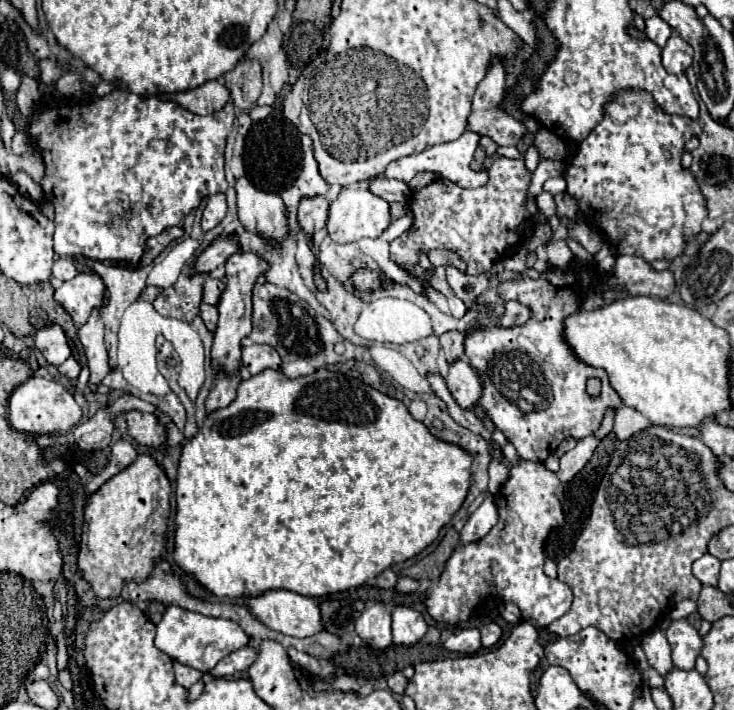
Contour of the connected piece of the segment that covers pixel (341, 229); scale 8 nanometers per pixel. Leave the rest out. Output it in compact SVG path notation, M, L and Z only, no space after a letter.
M357 182L357 184L341 188L337 198L331 202L327 232L333 242L347 244L347 242L357 242L361 238L377 238L389 226L389 222L391 222L389 204L383 198L375 196L367 188L367 182Z

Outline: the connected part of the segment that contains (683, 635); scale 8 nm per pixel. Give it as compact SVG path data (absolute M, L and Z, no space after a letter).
M675 620L667 628L667 640L673 652L673 664L679 670L695 668L695 660L703 648L699 632L687 620Z

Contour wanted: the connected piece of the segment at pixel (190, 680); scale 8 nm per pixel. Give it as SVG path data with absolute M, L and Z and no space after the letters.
M175 662L175 678L183 688L191 688L193 684L197 684L203 678L203 672L193 670L189 666L183 666L179 662Z

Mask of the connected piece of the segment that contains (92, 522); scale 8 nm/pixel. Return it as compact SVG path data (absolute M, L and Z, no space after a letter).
M147 454L109 478L87 498L84 507L77 568L97 598L117 598L127 582L143 582L151 576L157 560L167 554L165 536L171 514L171 486L161 466Z

